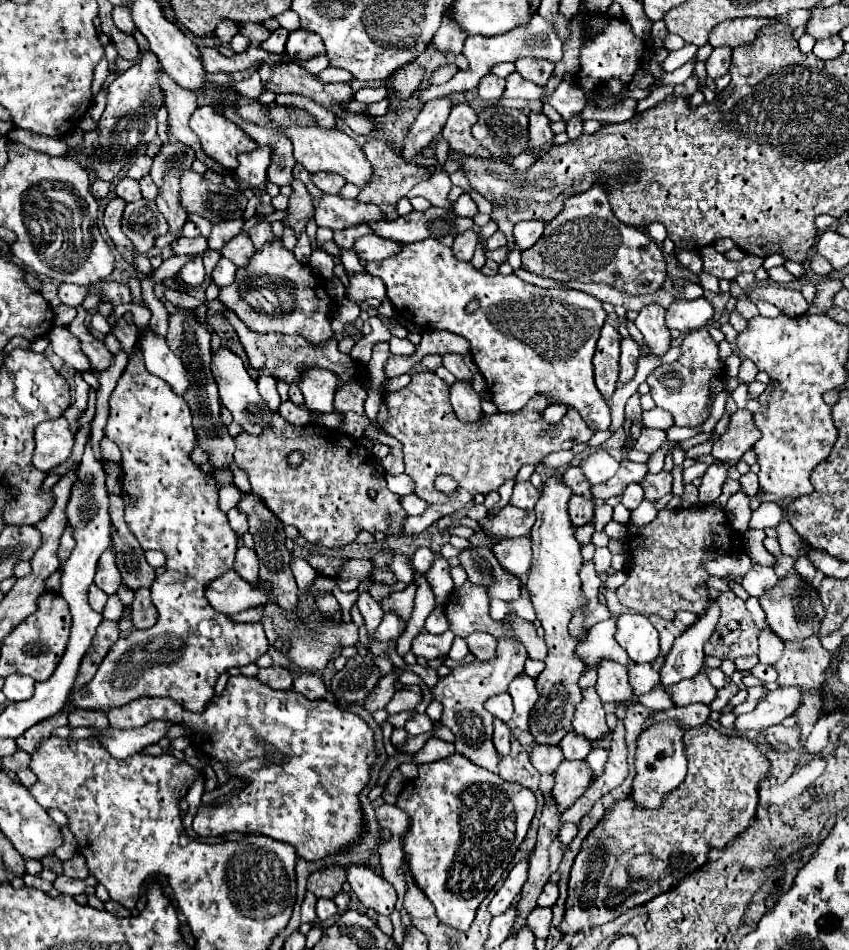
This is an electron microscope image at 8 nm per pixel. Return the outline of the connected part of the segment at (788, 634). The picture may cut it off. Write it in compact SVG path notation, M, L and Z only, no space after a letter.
M788 572L784 578L778 580L776 586L768 588L764 596L760 596L760 606L766 612L768 626L782 640L794 640L794 642L812 636L820 628L820 622L826 614L818 592L798 572Z

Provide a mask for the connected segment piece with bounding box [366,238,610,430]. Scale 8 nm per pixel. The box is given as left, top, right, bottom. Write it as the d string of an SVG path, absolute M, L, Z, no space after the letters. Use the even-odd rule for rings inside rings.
M434 238L404 244L402 250L394 256L378 262L368 262L366 270L384 280L386 294L398 318L414 322L424 330L450 330L454 334L464 336L470 342L470 352L480 374L486 380L490 400L496 404L500 412L516 412L524 408L536 392L546 392L554 400L574 406L592 430L608 430L610 408L594 384L592 368L592 356L596 350L596 340L606 320L606 312L602 308L602 302L594 296L564 286L530 286L516 274L484 276L470 262L456 260L452 250ZM474 296L478 296L480 308L474 314L466 314L464 308Z

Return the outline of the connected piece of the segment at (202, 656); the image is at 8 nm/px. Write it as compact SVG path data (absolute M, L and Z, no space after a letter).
M136 350L132 360L128 362L124 374L118 380L110 396L110 418L104 428L106 436L118 444L122 452L122 494L126 504L126 524L134 538L140 542L142 550L158 550L156 540L174 540L174 538L208 538L208 548L198 548L202 544L194 544L188 556L182 556L182 548L160 548L166 554L166 572L154 580L150 586L152 602L158 608L158 622L148 630L132 632L126 638L120 638L114 648L102 660L96 676L78 692L70 692L66 712L76 710L100 710L108 712L110 708L124 706L140 696L168 696L180 702L190 712L202 712L206 704L214 696L214 682L220 674L228 672L234 666L246 666L256 662L266 650L268 640L264 636L262 624L234 624L228 616L214 612L204 596L204 586L228 572L234 564L238 536L230 528L224 512L218 510L218 484L214 478L200 470L190 460L190 450L196 446L196 434L192 428L190 408L183 397L174 393L170 385L159 377L152 376L144 368L142 354Z

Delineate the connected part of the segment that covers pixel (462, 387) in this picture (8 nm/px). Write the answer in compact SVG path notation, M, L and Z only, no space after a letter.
M456 380L450 386L450 404L454 406L456 416L464 422L476 422L482 416L480 396L464 380Z

